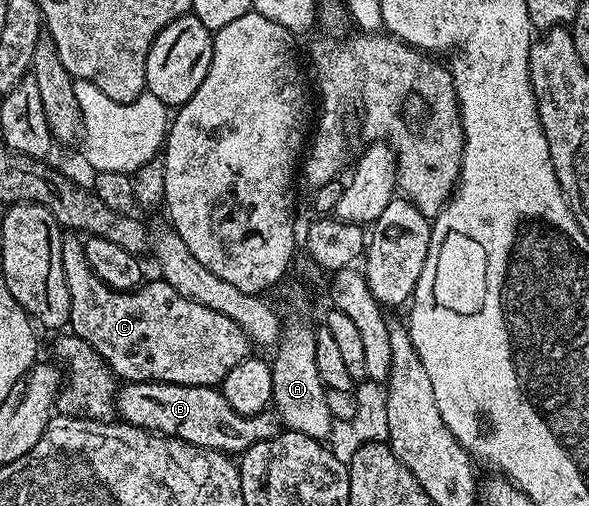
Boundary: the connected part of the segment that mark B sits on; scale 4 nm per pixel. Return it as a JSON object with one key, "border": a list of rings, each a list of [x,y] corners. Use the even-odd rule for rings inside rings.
{"border":[[[164,381],[127,383],[118,390],[115,407],[118,416],[137,431],[174,437],[196,450],[214,451],[219,455],[242,455],[257,443],[274,442],[274,437],[281,433],[278,413],[264,411],[252,417],[241,415],[229,407],[218,388],[209,385],[174,385]]]}

